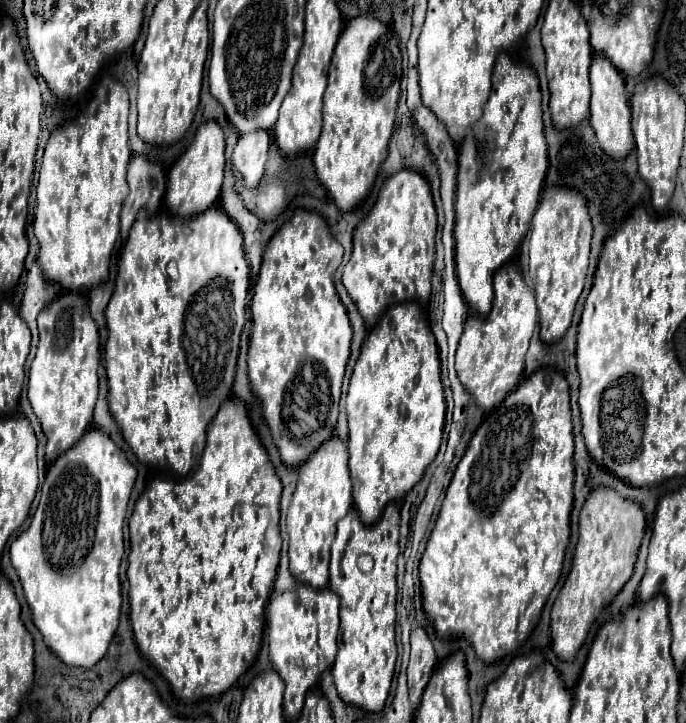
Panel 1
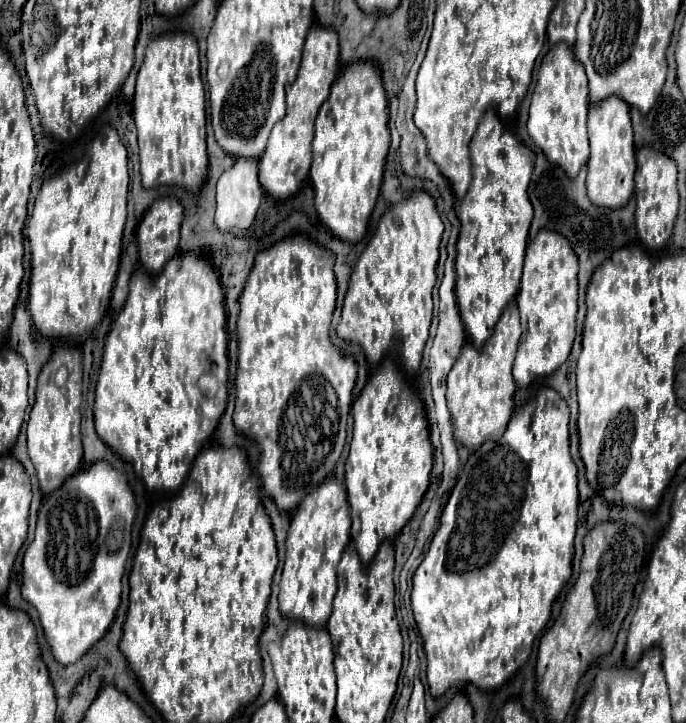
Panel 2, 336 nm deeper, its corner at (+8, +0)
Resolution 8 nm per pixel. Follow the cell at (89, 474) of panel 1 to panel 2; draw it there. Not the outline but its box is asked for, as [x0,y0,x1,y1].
[21,461,135,665]

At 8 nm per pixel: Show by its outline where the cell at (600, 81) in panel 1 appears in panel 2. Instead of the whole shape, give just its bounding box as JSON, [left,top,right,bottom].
[587,97,635,209]

